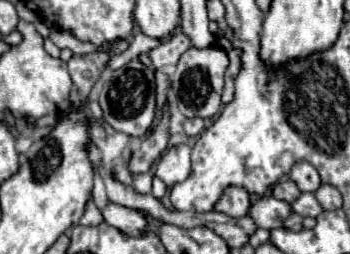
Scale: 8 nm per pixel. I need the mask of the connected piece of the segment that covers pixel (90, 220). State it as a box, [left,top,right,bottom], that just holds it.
[81,198,103,226]

